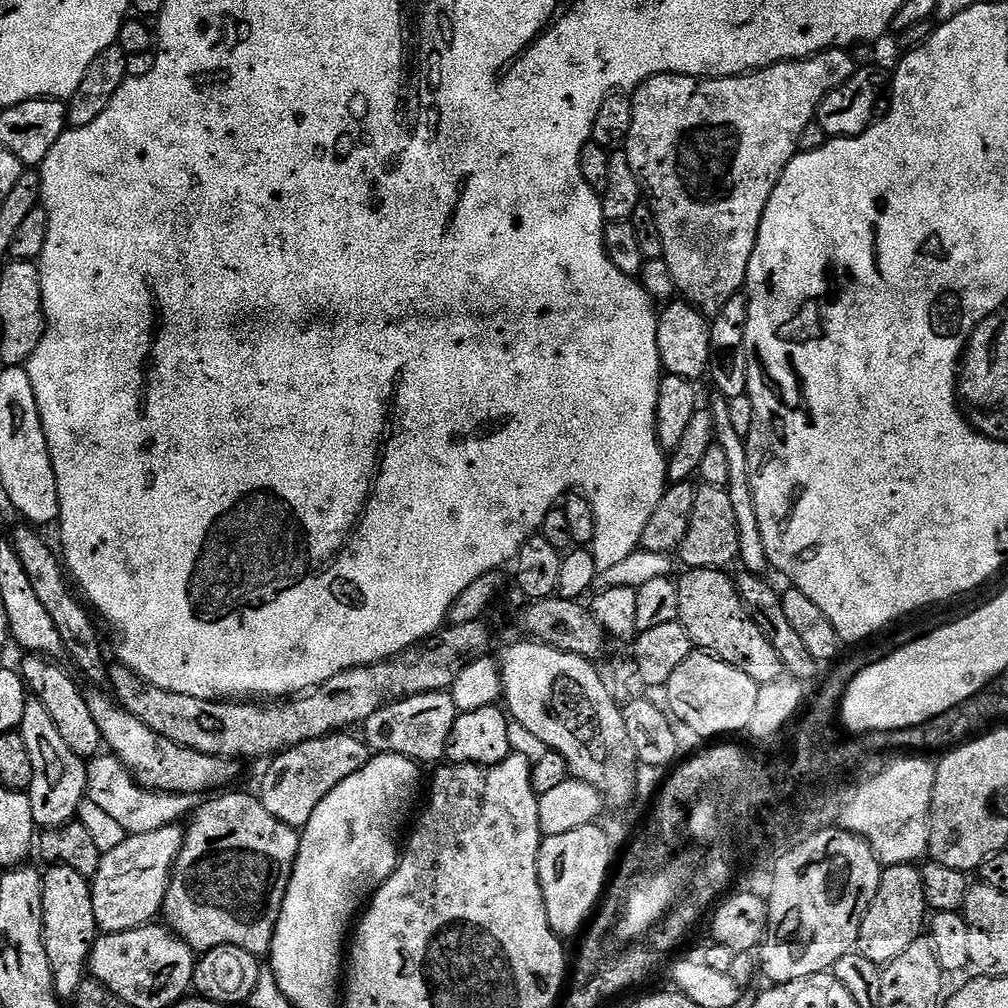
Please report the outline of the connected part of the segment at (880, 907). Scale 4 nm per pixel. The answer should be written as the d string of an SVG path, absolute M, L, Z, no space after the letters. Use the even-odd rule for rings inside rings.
M890 864L881 871L880 885L866 910L866 914L860 919L860 942L858 951L860 955L870 958L877 966L890 963L906 946L910 946L925 931L926 917L930 909L926 902L926 894L922 890L922 874L916 864Z

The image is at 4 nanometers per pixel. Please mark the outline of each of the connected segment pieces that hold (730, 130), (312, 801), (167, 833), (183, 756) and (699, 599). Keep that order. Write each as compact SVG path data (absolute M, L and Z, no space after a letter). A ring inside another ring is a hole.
M827 48L824 52L808 57L807 60L784 60L780 64L772 64L769 68L759 68L756 72L745 72L742 76L721 76L719 78L701 78L699 76L651 76L639 88L631 93L634 122L630 122L630 134L623 141L623 151L628 153L628 164L632 173L638 178L643 195L652 209L658 222L658 234L662 234L663 267L668 268L676 288L683 299L693 308L700 309L705 316L715 318L725 311L724 308L732 300L736 291L745 287L748 279L750 258L754 254L754 246L758 238L758 230L762 222L762 214L770 202L770 194L774 194L774 186L782 178L786 166L798 154L802 130L814 123L816 112L822 101L838 86L842 86L856 73L858 61L851 56L851 51L843 48Z
M341 730L329 736L323 736L310 742L302 742L298 746L281 752L275 757L266 773L266 778L258 784L260 801L286 826L303 830L310 822L318 802L334 790L340 782L346 782L350 774L362 770L370 759L370 749L359 735L347 736L347 731Z
M179 823L152 833L134 833L127 835L120 846L101 855L98 874L90 880L94 918L101 933L142 928L161 915L168 880L184 845L184 833L185 829Z
M89 695L88 705L90 714L94 714L94 722L98 722L103 743L112 747L109 748L111 755L125 764L143 788L155 792L201 794L200 792L208 792L211 788L227 789L231 785L228 783L236 776L235 759L202 754L198 750L178 746L170 742L170 738L162 738L162 734L150 730L110 696Z
M694 568L683 573L684 577L679 577L676 589L678 590L678 606L680 607L680 618L679 624L684 627L686 630L686 634L690 634L690 638L692 639L693 645L697 649L703 650L705 652L711 652L712 655L717 656L720 660L725 660L730 666L734 666L738 670L742 670L742 674L750 674L750 678L754 678L756 683L761 684L769 684L770 682L774 682L775 680L781 679L785 675L784 664L778 658L778 650L774 650L774 646L770 646L770 642L766 638L766 634L762 634L762 630L756 625L755 622L752 621L752 616L746 610L746 606L742 602L742 598L738 594L738 590L736 589L736 581L727 571L721 570L719 568Z

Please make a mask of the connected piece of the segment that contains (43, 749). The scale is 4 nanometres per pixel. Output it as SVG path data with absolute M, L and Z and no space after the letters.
M54 730L48 732L23 733L24 741L30 750L30 762L34 762L34 778L28 787L30 806L34 814L37 829L60 828L77 819L80 805L86 800L88 765L66 742L62 742L62 734Z

